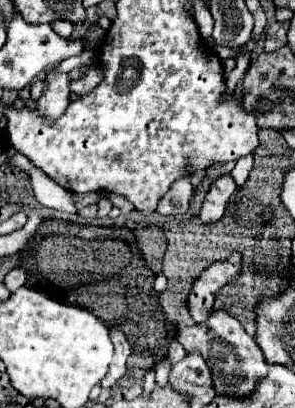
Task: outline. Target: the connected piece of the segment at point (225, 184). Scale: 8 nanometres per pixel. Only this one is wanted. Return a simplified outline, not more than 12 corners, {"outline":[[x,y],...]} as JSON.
{"outline":[[231,176],[213,182],[203,200],[199,220],[213,224],[225,214],[237,190]]}

